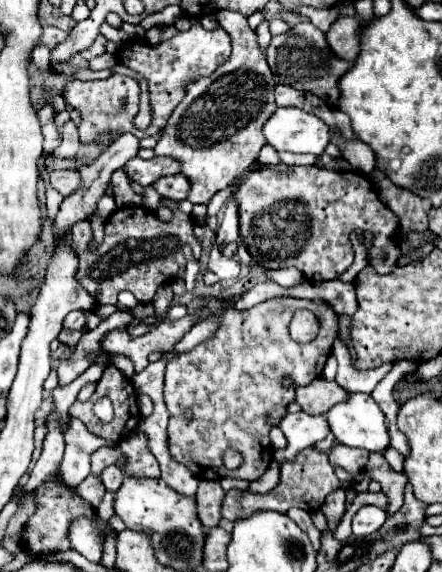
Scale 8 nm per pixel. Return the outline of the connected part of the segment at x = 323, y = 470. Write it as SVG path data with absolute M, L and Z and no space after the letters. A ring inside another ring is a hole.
M307 447L303 453L299 453L299 457L293 463L283 463L281 465L281 473L279 473L279 483L275 489L271 489L265 495L259 493L251 493L241 491L241 489L231 489L225 493L223 499L223 507L221 507L221 515L229 521L233 521L237 517L237 513L245 511L251 513L251 509L275 509L279 513L287 513L289 507L301 507L305 511L319 511L325 497L329 493L333 493L335 489L339 489L339 479L333 473L333 467L327 459L325 453L321 451L313 451L311 447Z

